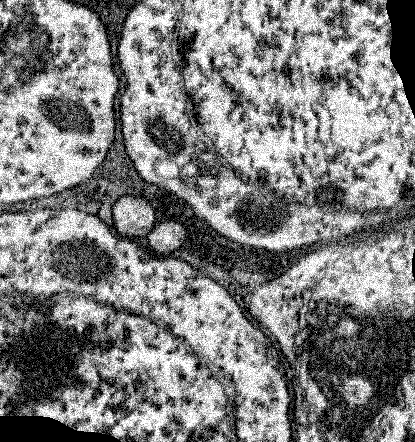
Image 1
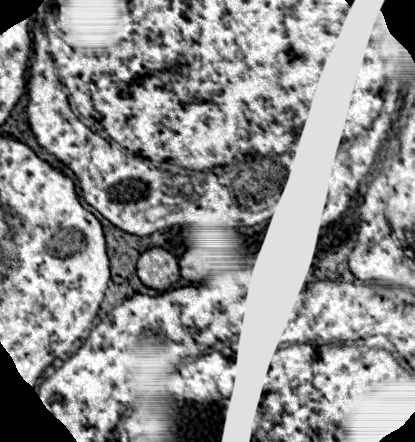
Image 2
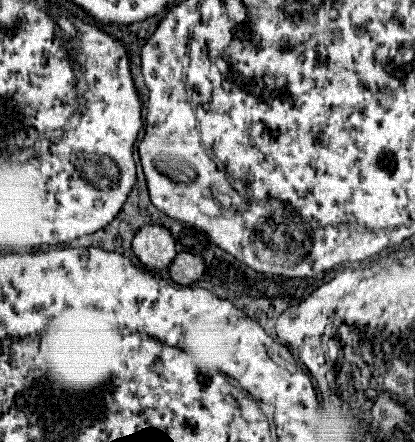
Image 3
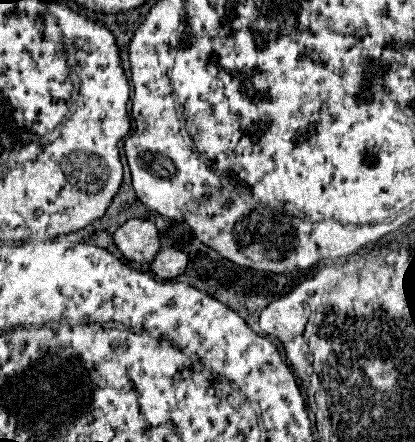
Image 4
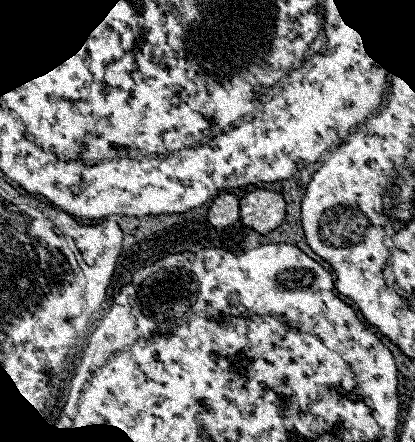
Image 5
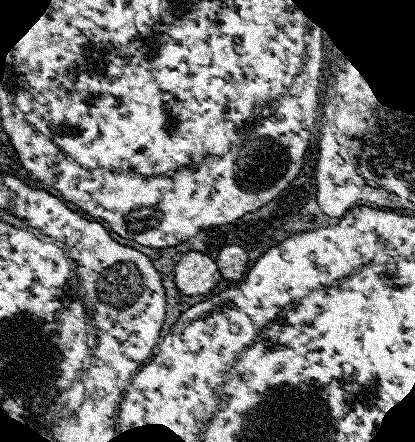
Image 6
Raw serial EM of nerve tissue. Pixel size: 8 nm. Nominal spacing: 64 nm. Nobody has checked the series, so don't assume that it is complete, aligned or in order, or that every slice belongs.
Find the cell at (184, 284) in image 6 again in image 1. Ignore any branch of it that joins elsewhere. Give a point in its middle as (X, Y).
(134, 217)

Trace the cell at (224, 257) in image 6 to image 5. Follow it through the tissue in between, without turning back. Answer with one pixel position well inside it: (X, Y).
(224, 210)

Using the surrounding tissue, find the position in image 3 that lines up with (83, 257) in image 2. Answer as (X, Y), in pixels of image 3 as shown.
(96, 186)

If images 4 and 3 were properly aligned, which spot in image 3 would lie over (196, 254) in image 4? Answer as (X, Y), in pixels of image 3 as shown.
(213, 258)

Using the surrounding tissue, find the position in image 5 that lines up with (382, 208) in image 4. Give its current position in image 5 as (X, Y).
(94, 389)

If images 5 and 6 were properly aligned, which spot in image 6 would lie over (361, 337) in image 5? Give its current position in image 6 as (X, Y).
(63, 187)

